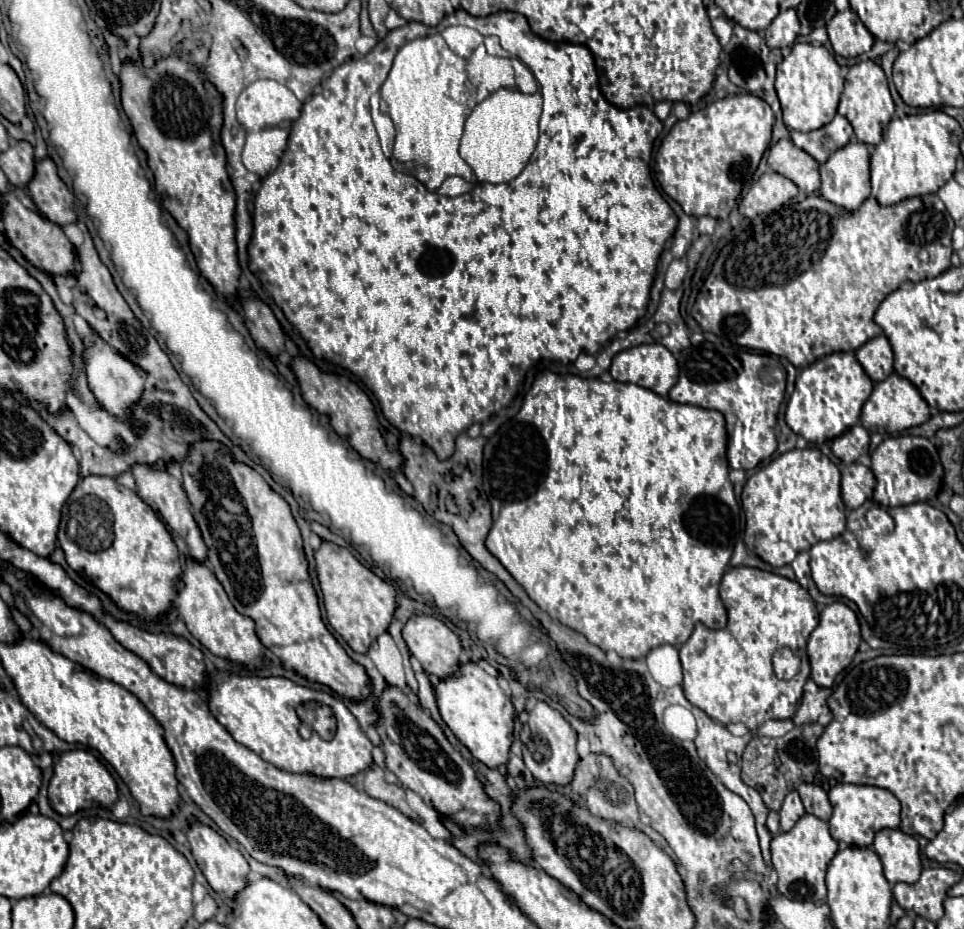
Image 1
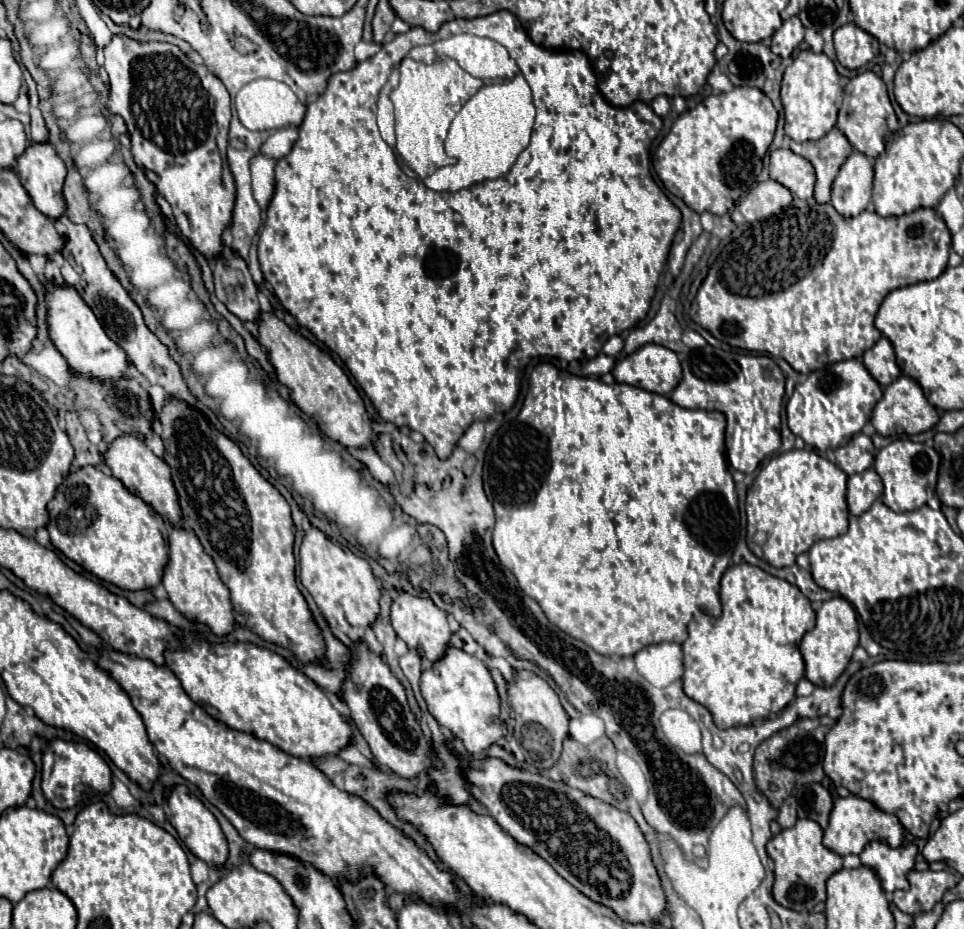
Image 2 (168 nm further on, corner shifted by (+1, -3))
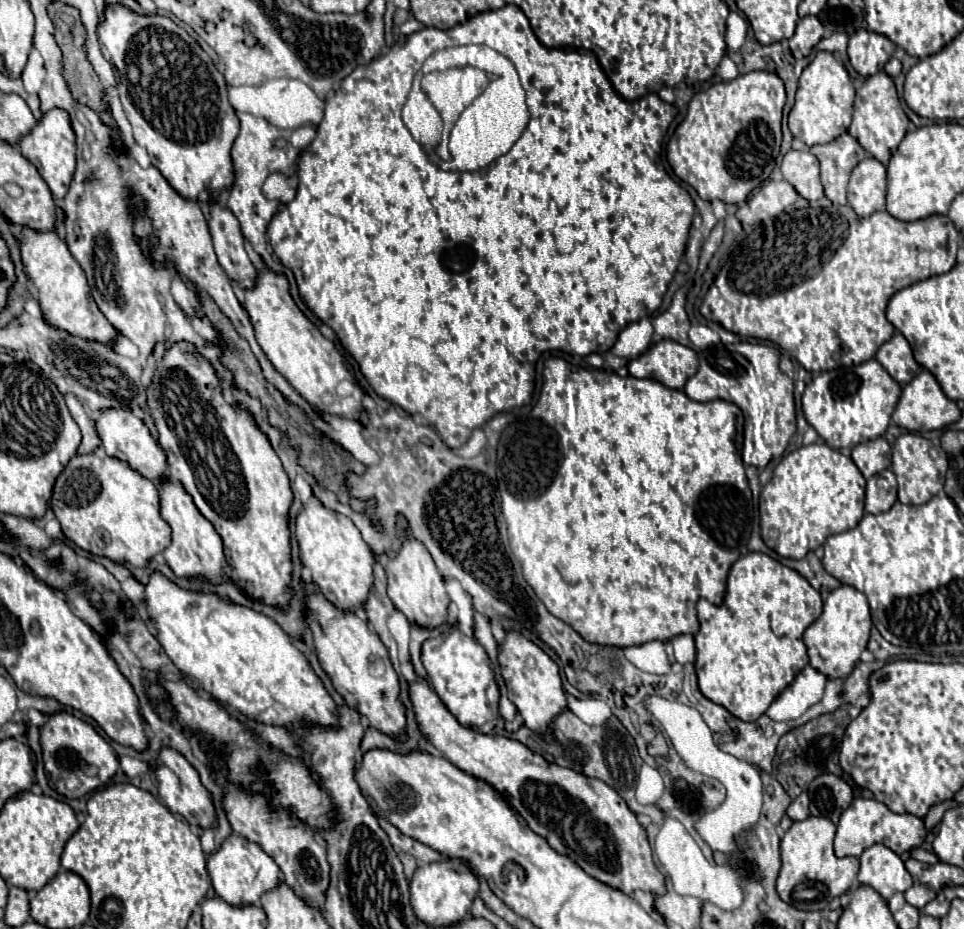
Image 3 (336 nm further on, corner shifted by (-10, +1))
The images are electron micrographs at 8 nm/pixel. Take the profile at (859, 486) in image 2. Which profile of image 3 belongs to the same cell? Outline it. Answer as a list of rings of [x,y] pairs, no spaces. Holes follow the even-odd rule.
[[[889,468],[867,480],[865,512],[869,514],[887,512],[895,504],[895,500],[897,500],[897,480]]]

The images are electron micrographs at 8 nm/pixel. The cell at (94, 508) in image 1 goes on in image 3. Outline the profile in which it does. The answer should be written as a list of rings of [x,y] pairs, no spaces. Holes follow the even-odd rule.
[[[91,452],[73,456],[53,486],[51,508],[63,534],[79,548],[107,556],[115,562],[131,562],[143,568],[171,542],[171,528],[159,514],[157,486],[135,472],[127,462]]]

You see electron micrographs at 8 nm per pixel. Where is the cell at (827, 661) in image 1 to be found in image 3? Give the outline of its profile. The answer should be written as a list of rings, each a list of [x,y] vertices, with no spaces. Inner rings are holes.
[[[845,584],[835,588],[823,602],[823,614],[803,634],[809,664],[829,678],[847,676],[859,662],[861,652],[867,648],[869,632],[871,632],[871,614],[865,594]]]

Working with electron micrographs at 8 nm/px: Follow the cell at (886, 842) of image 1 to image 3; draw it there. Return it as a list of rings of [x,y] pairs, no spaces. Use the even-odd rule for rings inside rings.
[[[875,844],[863,850],[859,862],[859,884],[877,890],[883,900],[889,900],[895,892],[905,892],[913,884],[913,878],[907,872],[903,860],[883,844]]]

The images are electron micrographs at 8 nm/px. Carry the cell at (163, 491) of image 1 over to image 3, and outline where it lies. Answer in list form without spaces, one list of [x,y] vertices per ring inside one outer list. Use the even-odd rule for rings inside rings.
[[[107,408],[107,410],[99,412],[99,418],[95,420],[95,430],[99,434],[99,440],[101,440],[101,446],[103,446],[105,454],[129,462],[131,468],[135,468],[145,478],[161,480],[165,476],[165,472],[167,472],[167,458],[165,458],[163,450],[153,440],[153,436],[149,434],[149,430],[141,422],[141,418],[133,416],[129,410]]]

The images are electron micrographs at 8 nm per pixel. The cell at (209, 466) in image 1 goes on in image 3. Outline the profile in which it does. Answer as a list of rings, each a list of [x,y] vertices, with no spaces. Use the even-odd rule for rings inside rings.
[[[189,342],[163,346],[163,358],[157,360],[153,380],[147,384],[147,406],[151,408],[151,418],[159,432],[157,442],[167,456],[169,476],[181,480],[201,514],[215,526],[223,540],[223,552],[227,564],[231,566],[233,580],[249,596],[261,598],[269,606],[287,608],[291,598],[291,540],[287,514],[293,502],[293,492],[289,476],[271,448],[267,434],[259,430],[249,410],[241,410],[223,398],[221,380],[215,368],[209,360],[197,354],[195,346]]]

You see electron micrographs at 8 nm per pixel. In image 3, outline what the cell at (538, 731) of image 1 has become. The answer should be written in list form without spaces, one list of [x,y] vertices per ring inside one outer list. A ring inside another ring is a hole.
[[[515,630],[505,632],[505,642],[497,646],[499,648],[499,666],[501,666],[501,676],[507,684],[507,696],[509,700],[517,706],[519,714],[523,716],[525,724],[537,732],[543,734],[547,740],[553,740],[549,724],[553,718],[567,708],[565,700],[565,690],[561,686],[561,676],[557,664],[531,640],[521,636]]]

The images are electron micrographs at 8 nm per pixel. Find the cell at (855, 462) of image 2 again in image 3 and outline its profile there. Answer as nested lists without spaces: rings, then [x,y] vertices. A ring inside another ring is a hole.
[[[885,438],[857,444],[851,450],[851,458],[865,478],[871,478],[891,466],[891,446]]]

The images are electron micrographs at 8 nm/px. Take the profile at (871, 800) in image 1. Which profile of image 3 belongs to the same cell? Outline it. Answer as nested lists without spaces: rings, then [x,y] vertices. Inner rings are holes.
[[[855,798],[851,806],[841,814],[837,834],[835,834],[835,856],[859,856],[865,848],[873,844],[883,844],[895,854],[909,852],[917,848],[927,836],[925,822],[919,816],[913,814],[897,814],[891,812],[883,802],[867,800],[867,798]]]

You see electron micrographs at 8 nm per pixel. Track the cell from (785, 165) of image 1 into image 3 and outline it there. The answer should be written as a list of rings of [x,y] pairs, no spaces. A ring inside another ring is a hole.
[[[789,150],[781,162],[783,178],[805,200],[815,202],[823,198],[823,186],[819,180],[819,160],[805,150]]]

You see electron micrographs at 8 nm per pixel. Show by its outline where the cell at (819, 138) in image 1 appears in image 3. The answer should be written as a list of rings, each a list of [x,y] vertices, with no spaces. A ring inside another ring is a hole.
[[[847,132],[829,144],[813,146],[811,152],[821,162],[821,184],[825,188],[827,198],[835,206],[847,204],[845,194],[847,194],[849,174],[867,156],[867,152]]]

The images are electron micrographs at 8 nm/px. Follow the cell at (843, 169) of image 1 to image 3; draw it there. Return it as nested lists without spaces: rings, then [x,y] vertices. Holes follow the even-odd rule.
[[[867,156],[857,164],[851,174],[847,200],[859,218],[871,216],[877,210],[885,210],[885,192],[887,192],[887,172],[885,166]]]

